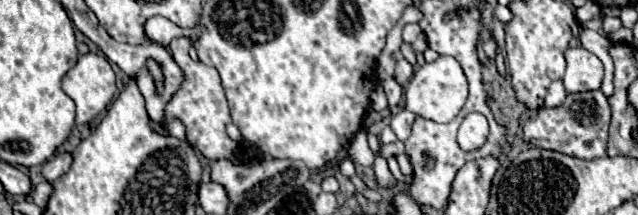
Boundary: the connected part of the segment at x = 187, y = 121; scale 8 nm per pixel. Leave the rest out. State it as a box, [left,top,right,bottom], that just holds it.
[166,38,238,160]

